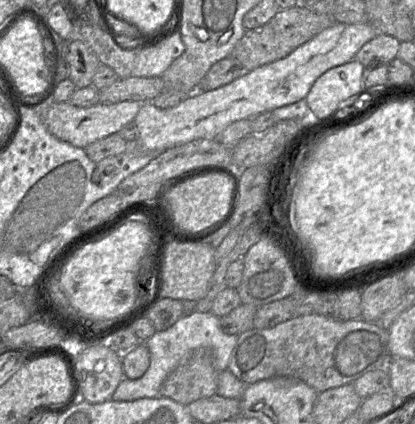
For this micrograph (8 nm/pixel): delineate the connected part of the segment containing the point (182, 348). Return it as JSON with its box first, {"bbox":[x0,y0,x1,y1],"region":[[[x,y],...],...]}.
{"bbox":[111,311,238,402],"region":[[[193,311],[191,313],[184,313],[171,327],[169,327],[166,330],[163,331],[156,331],[146,342],[140,342],[140,343],[145,343],[146,347],[149,350],[150,353],[150,365],[149,368],[147,369],[147,371],[143,374],[142,377],[135,379],[135,380],[131,380],[128,378],[123,378],[122,381],[119,383],[117,389],[115,390],[114,394],[111,397],[112,401],[116,401],[116,402],[122,402],[122,401],[134,401],[134,400],[138,400],[138,399],[142,399],[142,398],[155,398],[160,396],[160,387],[162,385],[162,383],[165,381],[165,379],[168,377],[169,374],[171,374],[178,366],[184,364],[188,359],[189,359],[189,353],[191,353],[193,350],[197,349],[197,348],[206,348],[206,349],[210,349],[213,353],[213,358],[214,358],[214,367],[218,372],[221,372],[223,370],[226,370],[228,367],[228,363],[229,363],[229,359],[231,356],[231,352],[236,344],[238,336],[237,335],[231,335],[231,334],[226,334],[224,333],[221,328],[220,328],[220,323],[219,323],[219,317],[214,315],[212,312],[205,312],[205,313],[201,313],[201,312],[196,312]]]}

